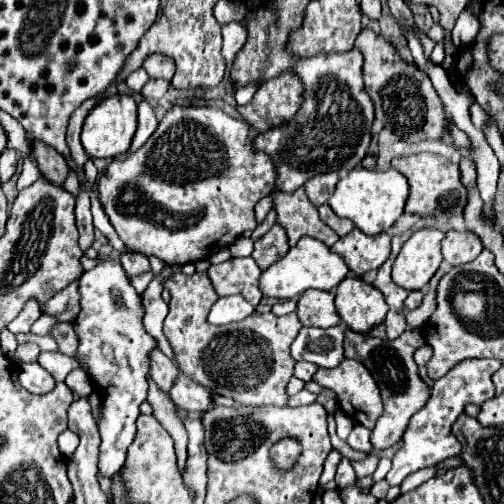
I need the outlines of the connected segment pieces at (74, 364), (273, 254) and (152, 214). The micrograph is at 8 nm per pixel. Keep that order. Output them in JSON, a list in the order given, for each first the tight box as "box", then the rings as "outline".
[{"box":[38,352,78,382],"outline":[[[40,352],[38,356],[38,364],[48,370],[56,382],[64,382],[64,378],[68,376],[70,370],[78,368],[78,360],[66,356],[66,354],[60,354],[60,352]]]},{"box":[252,226,290,270],"outline":[[[272,226],[272,230],[266,236],[262,236],[258,242],[254,242],[252,258],[256,260],[260,270],[266,270],[274,262],[278,262],[288,250],[290,250],[290,246],[288,246],[288,238],[286,238],[284,228]]]},{"box":[98,108,276,266],"outline":[[[170,108],[140,150],[126,154],[126,158],[112,160],[106,166],[98,180],[102,208],[122,242],[146,256],[156,256],[172,266],[210,258],[218,252],[218,244],[220,248],[226,248],[242,232],[256,228],[254,204],[274,188],[276,168],[272,168],[270,156],[264,156],[250,146],[252,136],[248,124],[218,108]]]}]

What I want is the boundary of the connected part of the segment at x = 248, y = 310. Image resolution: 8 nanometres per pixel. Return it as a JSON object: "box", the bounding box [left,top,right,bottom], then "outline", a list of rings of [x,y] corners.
{"box":[208,296,254,326],"outline":[[[226,296],[216,300],[216,304],[210,310],[208,322],[218,326],[232,324],[248,318],[252,312],[254,312],[254,306],[248,300],[244,300],[244,296]]]}

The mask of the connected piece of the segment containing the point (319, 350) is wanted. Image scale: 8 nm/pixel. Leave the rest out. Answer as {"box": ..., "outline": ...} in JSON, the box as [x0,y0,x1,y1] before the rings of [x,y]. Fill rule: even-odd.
{"box":[290,328,344,368],"outline":[[[302,328],[290,346],[294,360],[306,360],[322,368],[334,368],[344,360],[344,328]]]}

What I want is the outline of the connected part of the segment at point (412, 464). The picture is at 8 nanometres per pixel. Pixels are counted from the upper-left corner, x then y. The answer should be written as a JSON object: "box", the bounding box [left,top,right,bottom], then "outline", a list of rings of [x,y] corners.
{"box":[386,360,500,486],"outline":[[[464,360],[448,376],[440,378],[432,386],[432,394],[428,402],[424,404],[422,410],[418,410],[404,434],[404,446],[398,450],[398,454],[392,460],[392,470],[386,474],[386,482],[390,486],[400,486],[402,480],[422,468],[436,466],[438,462],[458,456],[460,454],[460,442],[452,438],[452,424],[456,418],[464,412],[466,404],[482,404],[494,396],[494,384],[492,384],[492,374],[500,368],[498,360]]]}

